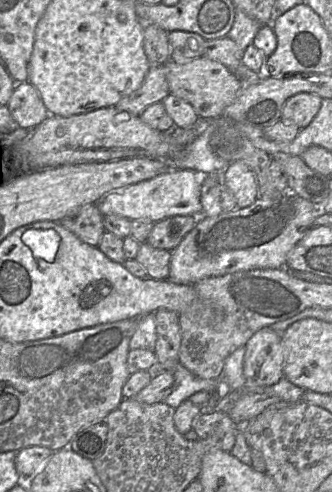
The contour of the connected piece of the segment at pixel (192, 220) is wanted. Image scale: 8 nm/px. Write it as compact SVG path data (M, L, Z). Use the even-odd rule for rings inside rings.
M174 216L154 224L147 243L154 248L173 251L195 227L199 216Z

